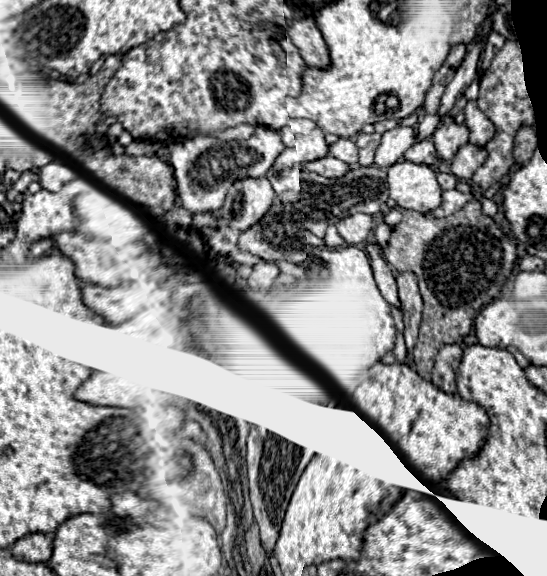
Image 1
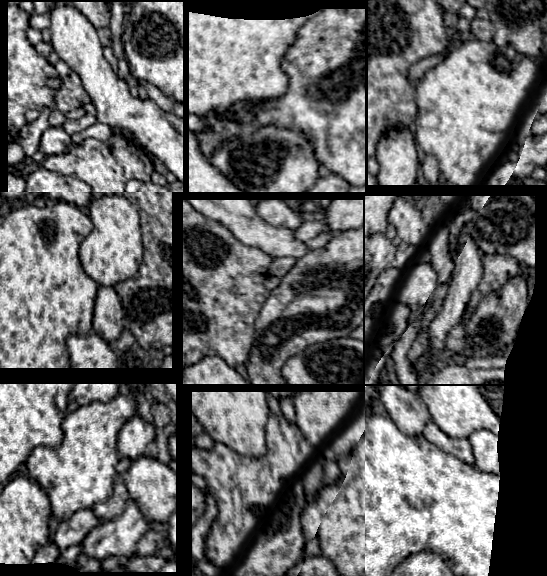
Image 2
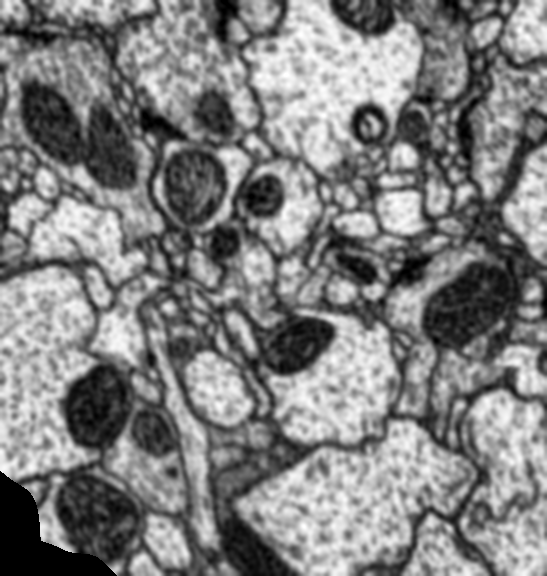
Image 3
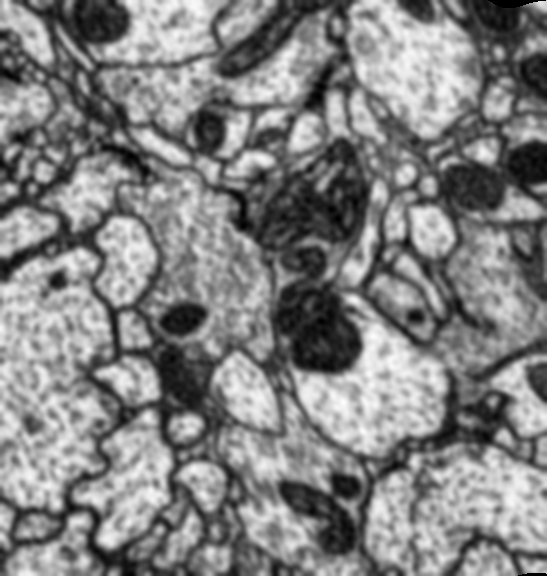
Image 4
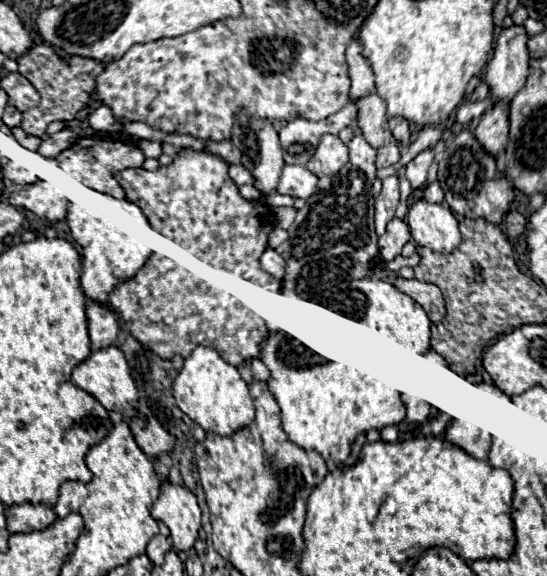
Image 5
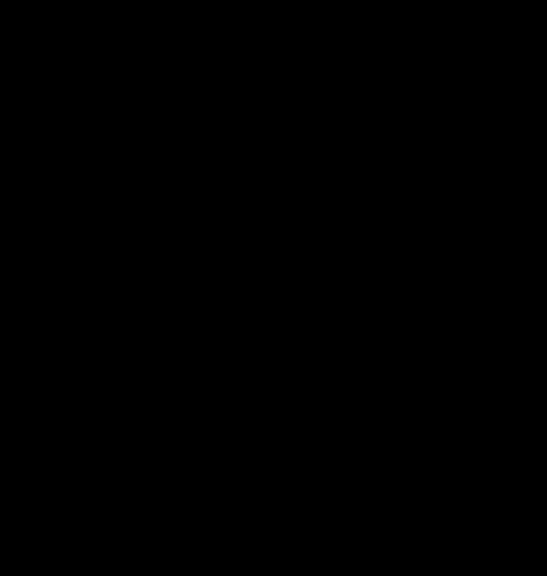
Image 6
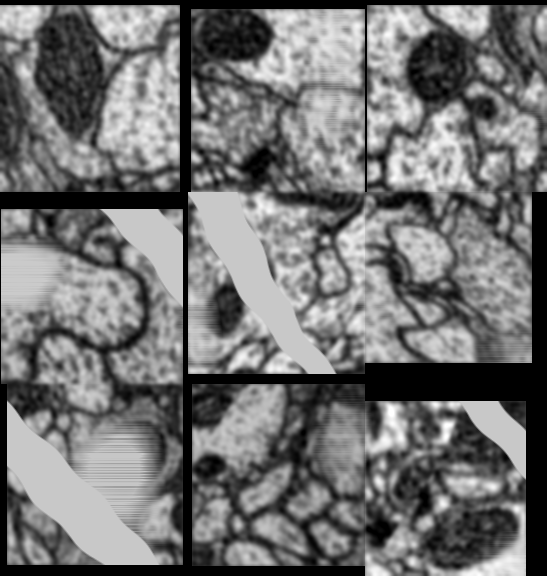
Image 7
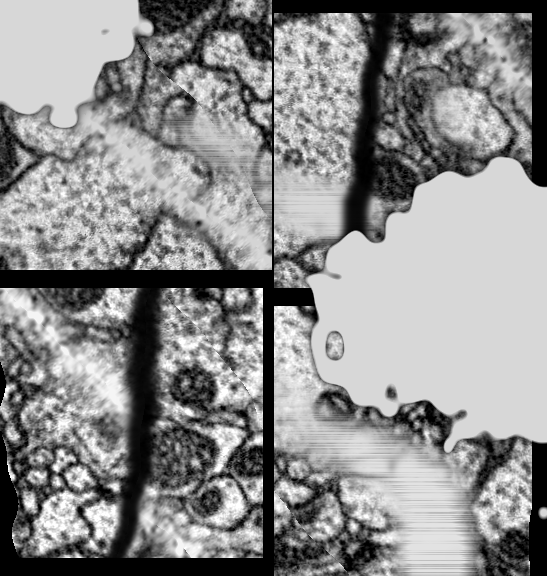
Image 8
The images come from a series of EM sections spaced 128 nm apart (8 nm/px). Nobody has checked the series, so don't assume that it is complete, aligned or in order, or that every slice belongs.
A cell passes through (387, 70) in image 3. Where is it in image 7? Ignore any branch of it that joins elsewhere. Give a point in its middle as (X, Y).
(219, 436)

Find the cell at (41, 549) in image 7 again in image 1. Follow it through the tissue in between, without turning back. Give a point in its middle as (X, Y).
(385, 279)

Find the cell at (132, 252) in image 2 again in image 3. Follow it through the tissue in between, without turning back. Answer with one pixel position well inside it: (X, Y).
(95, 238)

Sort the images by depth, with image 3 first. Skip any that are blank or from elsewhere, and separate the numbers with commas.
3, 8, 1, 7, 5, 4, 2

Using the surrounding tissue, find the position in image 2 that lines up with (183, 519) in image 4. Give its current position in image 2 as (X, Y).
(115, 528)

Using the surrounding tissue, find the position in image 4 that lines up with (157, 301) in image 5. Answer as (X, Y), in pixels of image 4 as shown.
(174, 298)

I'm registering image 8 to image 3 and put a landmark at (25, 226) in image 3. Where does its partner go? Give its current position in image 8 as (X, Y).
(27, 512)

